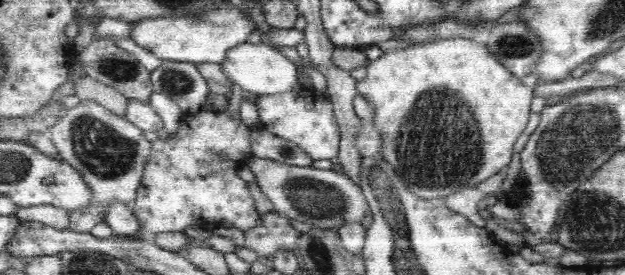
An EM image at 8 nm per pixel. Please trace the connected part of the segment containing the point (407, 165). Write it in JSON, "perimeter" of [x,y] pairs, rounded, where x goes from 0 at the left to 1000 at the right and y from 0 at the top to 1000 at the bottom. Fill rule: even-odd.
{"perimeter":[[[741,138],[666,160],[646,182],[619,189],[594,222],[584,251],[587,276],[573,298],[570,327],[595,385],[597,455],[613,513],[606,575],[627,604],[629,625],[664,716],[710,724],[725,698],[763,684],[773,655],[813,611],[827,502],[846,444],[854,327],[842,320],[830,284],[813,265],[781,193],[779,160],[770,164]],[[693,560],[702,567],[702,582],[680,582]]]}

